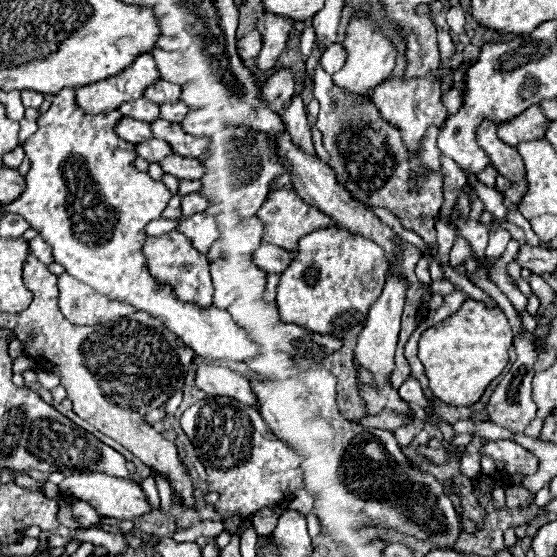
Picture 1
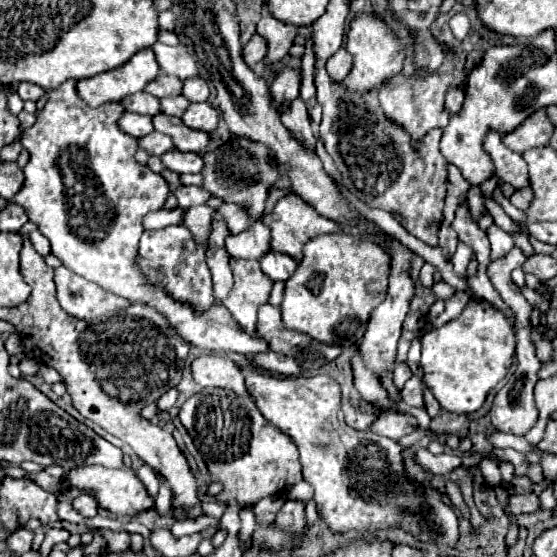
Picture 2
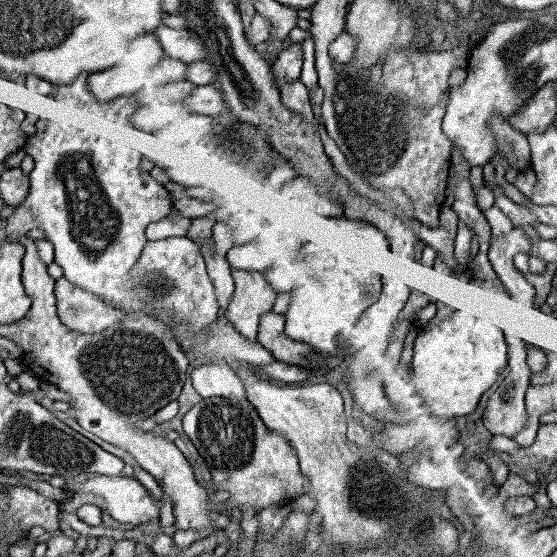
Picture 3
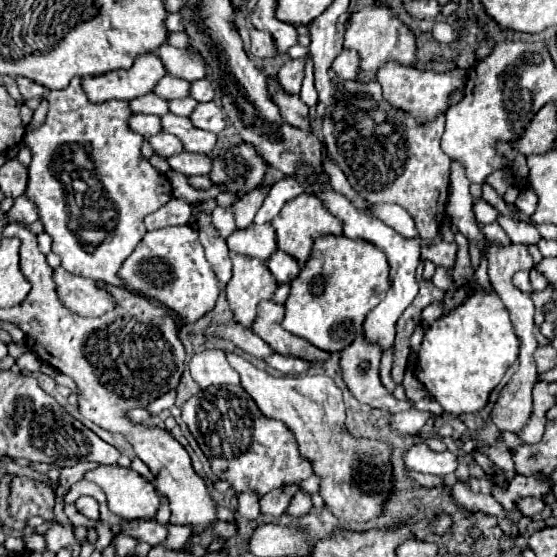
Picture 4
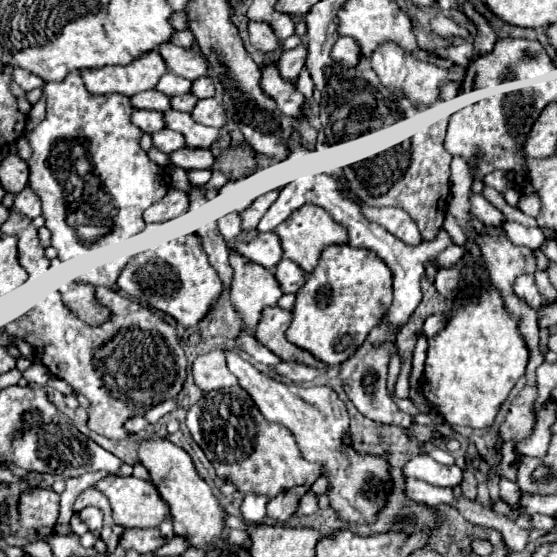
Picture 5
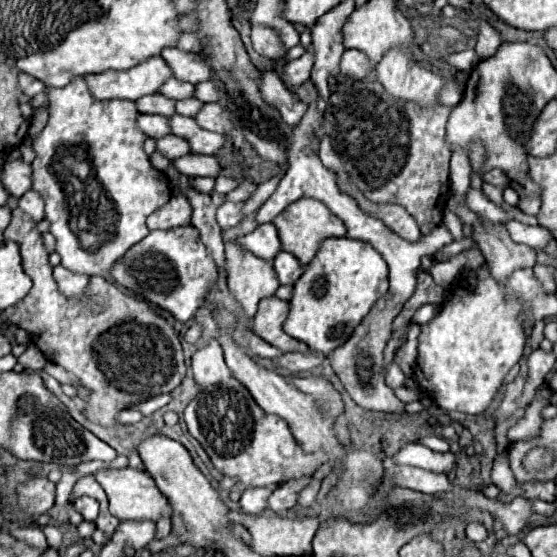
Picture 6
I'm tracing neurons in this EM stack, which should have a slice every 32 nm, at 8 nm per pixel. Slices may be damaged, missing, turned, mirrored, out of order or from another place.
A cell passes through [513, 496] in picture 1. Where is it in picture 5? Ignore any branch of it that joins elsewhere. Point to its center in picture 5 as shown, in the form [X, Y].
[543, 523]

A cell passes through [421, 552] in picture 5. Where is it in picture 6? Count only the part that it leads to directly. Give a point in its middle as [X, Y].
[421, 556]

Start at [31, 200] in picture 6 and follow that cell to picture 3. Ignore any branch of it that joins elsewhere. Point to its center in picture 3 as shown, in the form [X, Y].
[21, 223]

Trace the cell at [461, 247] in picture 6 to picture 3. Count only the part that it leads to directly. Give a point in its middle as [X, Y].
[442, 241]

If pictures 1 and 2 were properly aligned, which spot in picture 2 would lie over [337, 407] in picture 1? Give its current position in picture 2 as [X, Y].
[339, 413]

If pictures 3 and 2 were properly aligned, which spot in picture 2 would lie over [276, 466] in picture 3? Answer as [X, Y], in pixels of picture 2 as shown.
[275, 454]

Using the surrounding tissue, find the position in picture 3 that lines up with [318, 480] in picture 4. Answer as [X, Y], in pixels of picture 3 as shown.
[318, 495]

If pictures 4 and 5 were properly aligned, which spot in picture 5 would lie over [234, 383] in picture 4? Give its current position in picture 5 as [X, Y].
[236, 388]

